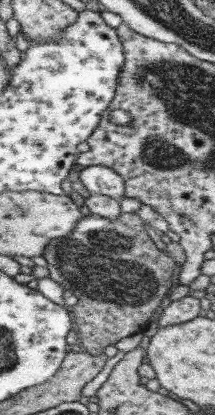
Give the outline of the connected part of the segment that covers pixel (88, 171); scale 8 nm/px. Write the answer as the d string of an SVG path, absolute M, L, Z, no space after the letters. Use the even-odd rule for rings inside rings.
M94 165L79 168L80 179L91 194L109 195L121 199L125 191L123 177L107 166Z

